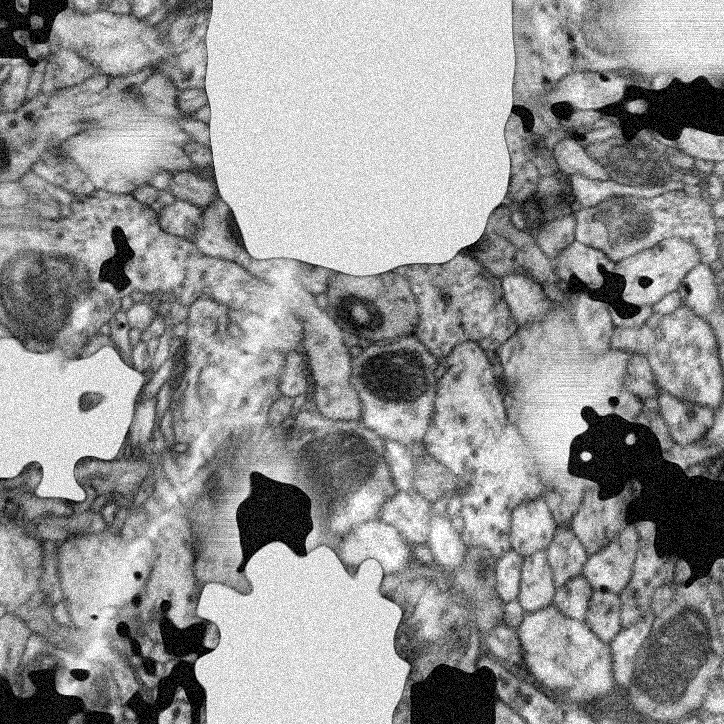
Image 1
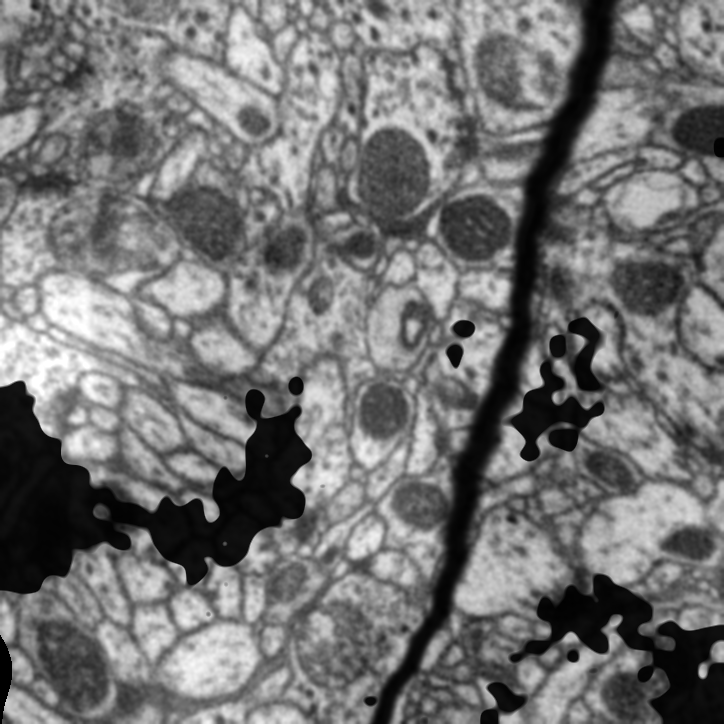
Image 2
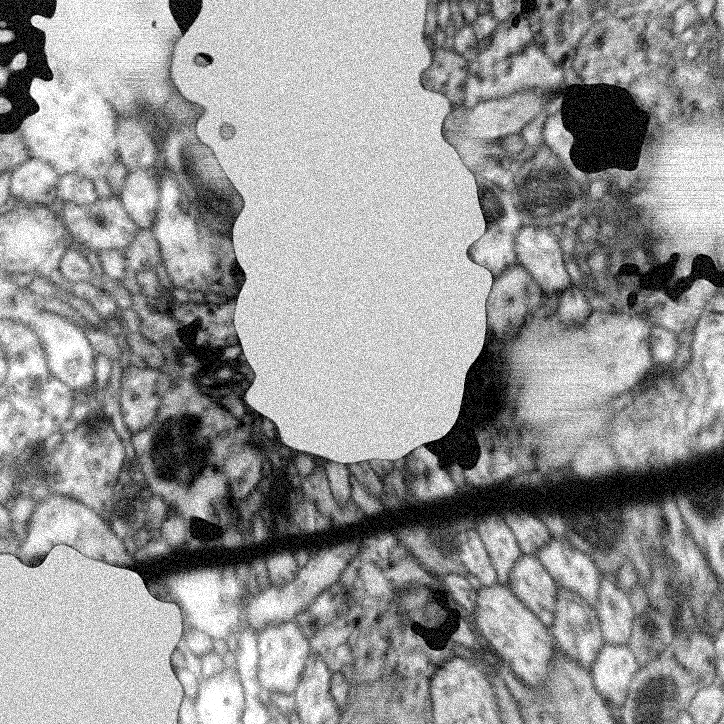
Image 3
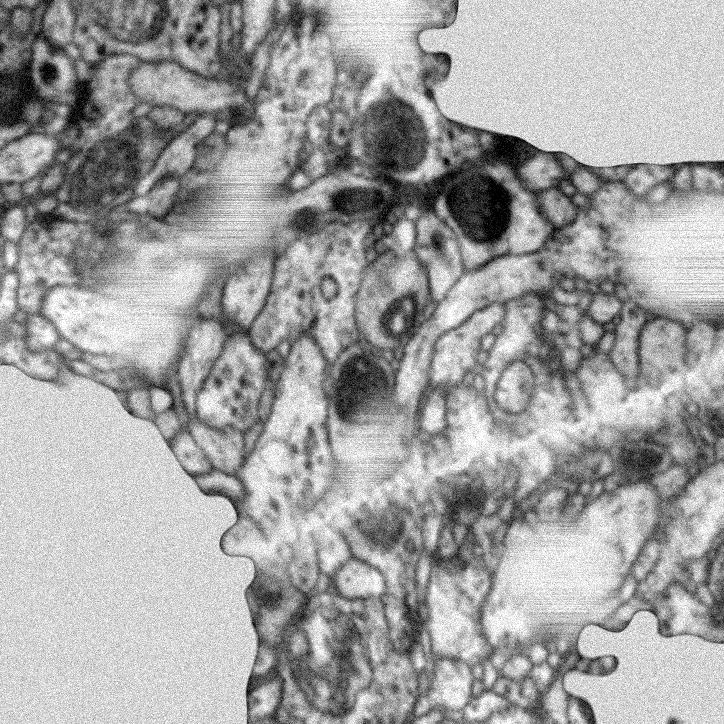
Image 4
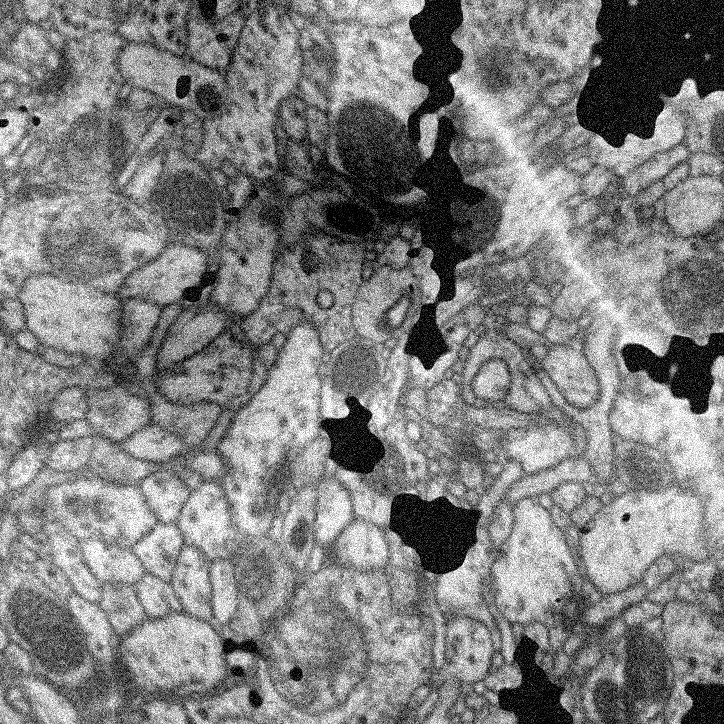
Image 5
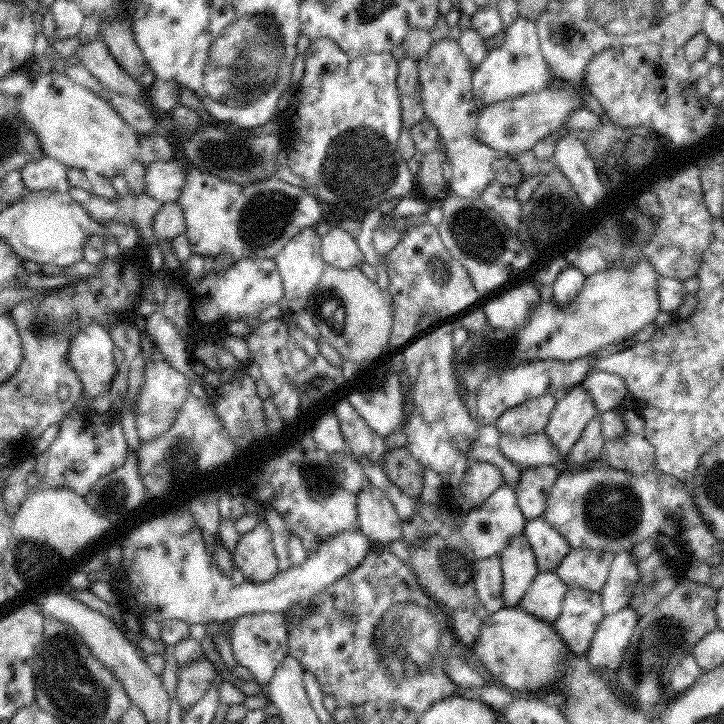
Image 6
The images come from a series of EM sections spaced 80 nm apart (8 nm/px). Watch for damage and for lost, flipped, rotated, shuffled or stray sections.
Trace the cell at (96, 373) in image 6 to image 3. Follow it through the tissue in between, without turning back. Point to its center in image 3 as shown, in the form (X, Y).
(70, 353)

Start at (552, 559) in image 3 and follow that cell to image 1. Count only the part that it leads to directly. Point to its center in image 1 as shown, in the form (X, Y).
(613, 571)

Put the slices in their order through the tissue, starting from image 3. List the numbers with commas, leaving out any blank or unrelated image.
3, 6, 2, 5, 4, 1

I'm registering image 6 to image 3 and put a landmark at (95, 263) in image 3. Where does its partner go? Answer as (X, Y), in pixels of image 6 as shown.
(118, 247)

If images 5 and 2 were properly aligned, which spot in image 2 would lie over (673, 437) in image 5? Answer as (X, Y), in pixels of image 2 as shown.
(645, 446)

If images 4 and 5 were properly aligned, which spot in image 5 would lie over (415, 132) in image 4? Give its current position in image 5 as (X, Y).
(408, 149)

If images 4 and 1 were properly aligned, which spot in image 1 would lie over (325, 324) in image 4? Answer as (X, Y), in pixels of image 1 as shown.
(450, 326)

